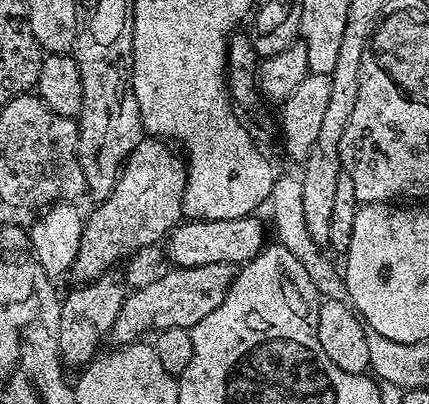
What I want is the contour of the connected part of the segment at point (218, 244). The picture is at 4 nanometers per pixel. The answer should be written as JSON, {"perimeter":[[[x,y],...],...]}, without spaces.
{"perimeter":[[[251,214],[233,219],[194,219],[181,222],[166,239],[168,255],[173,259],[171,262],[177,267],[249,263],[266,246],[264,227],[256,218],[255,214]]]}

